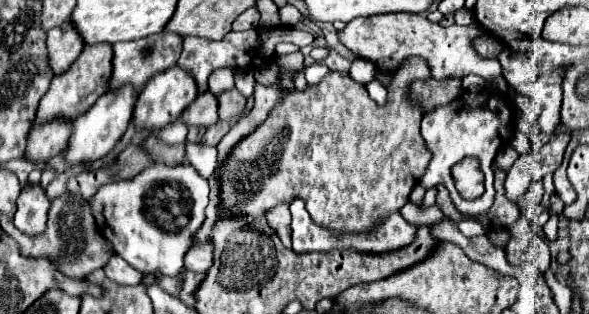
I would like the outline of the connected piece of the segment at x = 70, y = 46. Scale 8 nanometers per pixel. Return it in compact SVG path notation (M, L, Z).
M66 21L64 25L58 25L56 29L48 31L46 47L48 47L48 65L54 71L54 75L60 75L68 71L68 67L78 59L78 55L84 49L84 41L80 41L80 35Z

